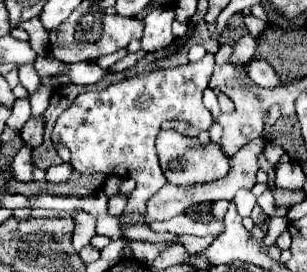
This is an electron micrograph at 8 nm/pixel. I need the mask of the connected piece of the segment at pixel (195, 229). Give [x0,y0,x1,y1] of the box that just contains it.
[52,55,224,239]

